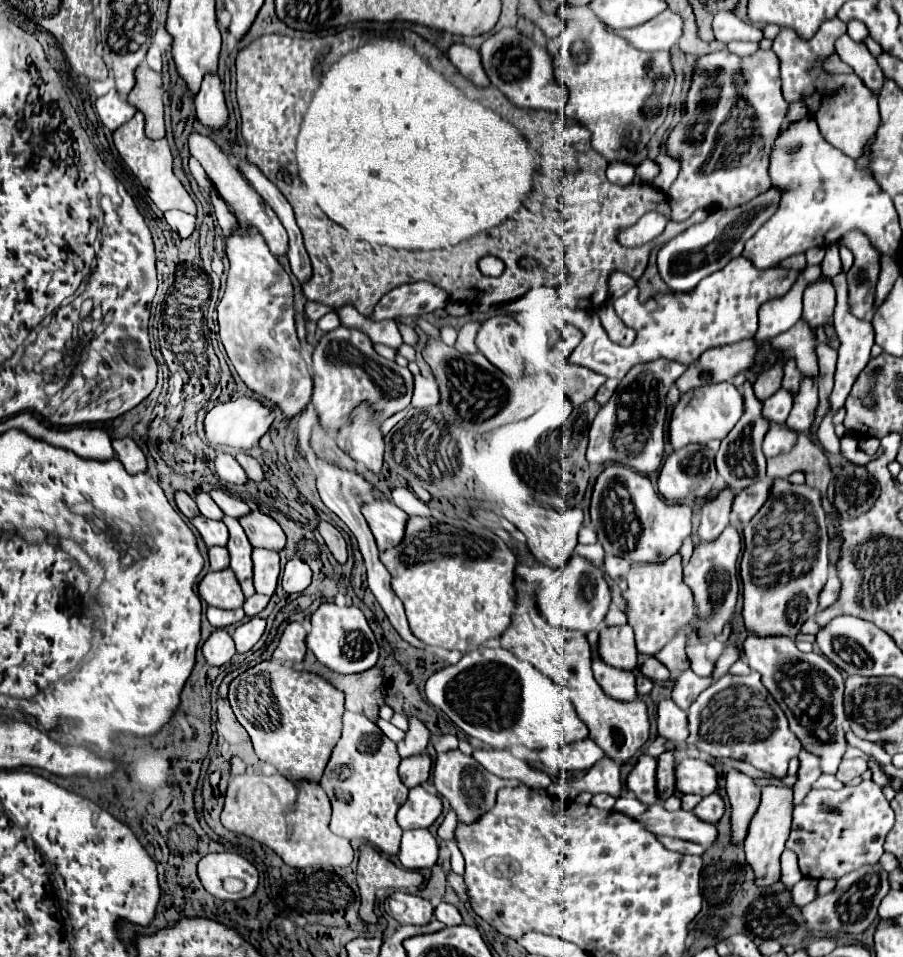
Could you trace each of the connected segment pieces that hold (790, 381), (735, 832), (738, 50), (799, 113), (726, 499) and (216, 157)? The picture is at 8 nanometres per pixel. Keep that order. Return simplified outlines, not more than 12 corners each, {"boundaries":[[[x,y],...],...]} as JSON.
{"boundaries":[[[785,358],[783,388],[797,394],[801,374],[795,358]],[[727,770],[731,842],[747,836],[761,790],[739,772]],[[731,42],[729,50],[747,56],[757,52],[759,44]],[[803,102],[789,106],[785,126],[807,118],[807,106]],[[729,488],[705,504],[699,536],[719,538],[729,526],[733,492]],[[203,134],[189,150],[243,228],[257,228],[271,254],[287,232],[221,148]]]}

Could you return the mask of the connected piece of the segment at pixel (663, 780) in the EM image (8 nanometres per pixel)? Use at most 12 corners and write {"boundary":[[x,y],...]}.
{"boundary":[[675,754],[657,758],[657,790],[661,798],[675,792]]}

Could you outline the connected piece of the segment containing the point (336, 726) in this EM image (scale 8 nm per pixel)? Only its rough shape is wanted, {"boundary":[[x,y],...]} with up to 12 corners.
{"boundary":[[261,662],[279,710],[249,732],[259,760],[319,782],[341,738],[343,692],[317,674]]}

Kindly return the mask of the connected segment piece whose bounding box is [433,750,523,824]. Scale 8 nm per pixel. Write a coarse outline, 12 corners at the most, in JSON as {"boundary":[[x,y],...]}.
{"boundary":[[461,750],[439,754],[433,786],[461,824],[477,822],[497,792],[521,786]]}

